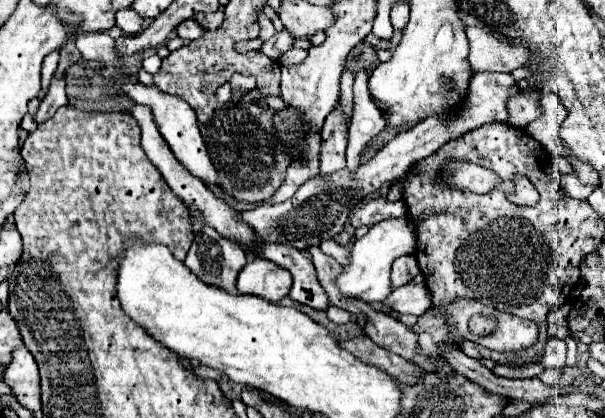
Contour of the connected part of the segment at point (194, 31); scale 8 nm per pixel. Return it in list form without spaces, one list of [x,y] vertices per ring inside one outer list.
[[[188,18],[188,20],[184,20],[184,22],[178,26],[178,36],[180,36],[180,38],[188,38],[188,40],[196,40],[196,38],[200,38],[204,32],[206,32],[206,30],[204,30],[194,18]]]

